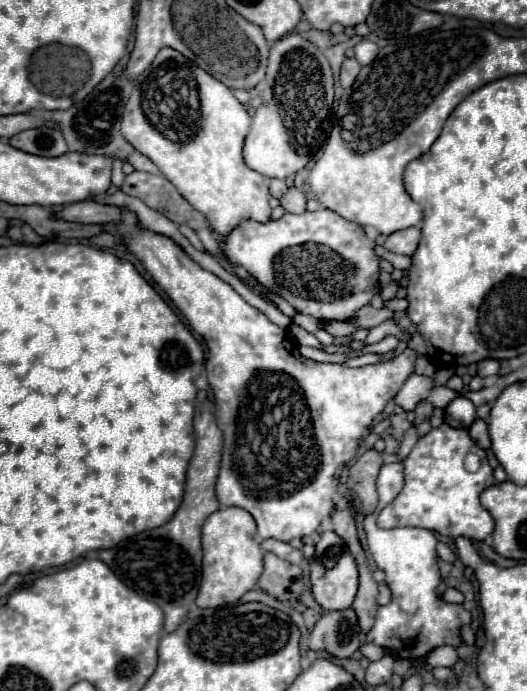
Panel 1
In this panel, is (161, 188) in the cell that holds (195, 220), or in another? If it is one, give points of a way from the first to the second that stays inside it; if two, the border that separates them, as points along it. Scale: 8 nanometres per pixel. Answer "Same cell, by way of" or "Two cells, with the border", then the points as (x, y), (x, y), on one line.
Same cell, by way of (177, 206)

